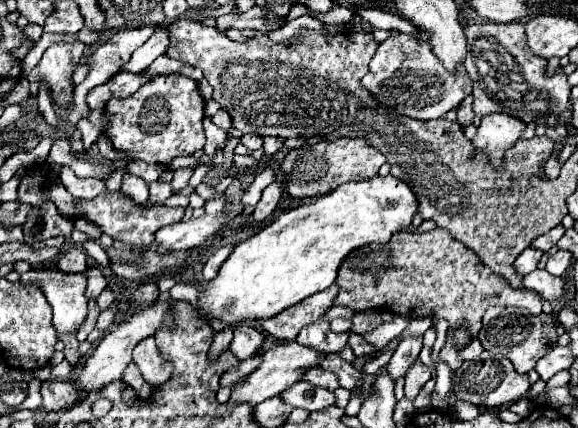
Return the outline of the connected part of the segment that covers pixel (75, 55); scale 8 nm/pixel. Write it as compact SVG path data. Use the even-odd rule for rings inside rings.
M77 39L73 43L53 43L41 57L39 65L31 71L29 81L45 79L49 91L55 97L59 107L67 107L71 103L73 93L73 71L75 65L81 61L85 45Z

